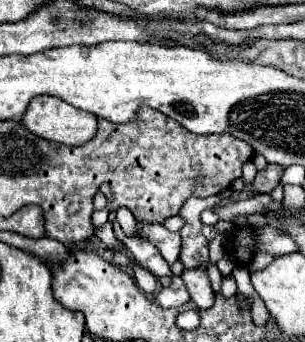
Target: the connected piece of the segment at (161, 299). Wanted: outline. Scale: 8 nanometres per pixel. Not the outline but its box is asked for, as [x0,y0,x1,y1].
[154,276,190,309]

